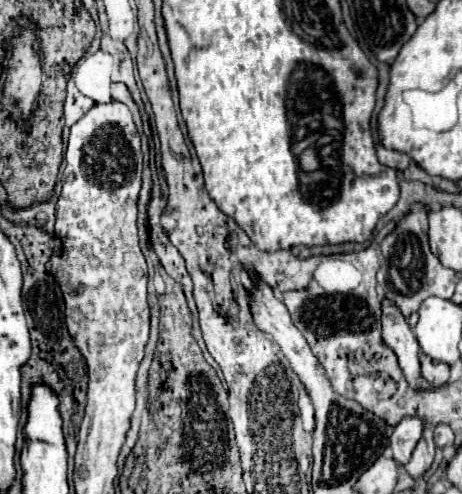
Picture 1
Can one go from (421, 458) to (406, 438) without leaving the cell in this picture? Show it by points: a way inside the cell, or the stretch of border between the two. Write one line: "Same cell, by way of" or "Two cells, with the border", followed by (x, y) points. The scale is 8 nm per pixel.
Two cells, with the border (404, 466), (406, 465), (406, 463), (410, 462), (412, 453), (416, 448), (417, 442), (420, 440), (421, 434), (423, 433), (425, 426)

